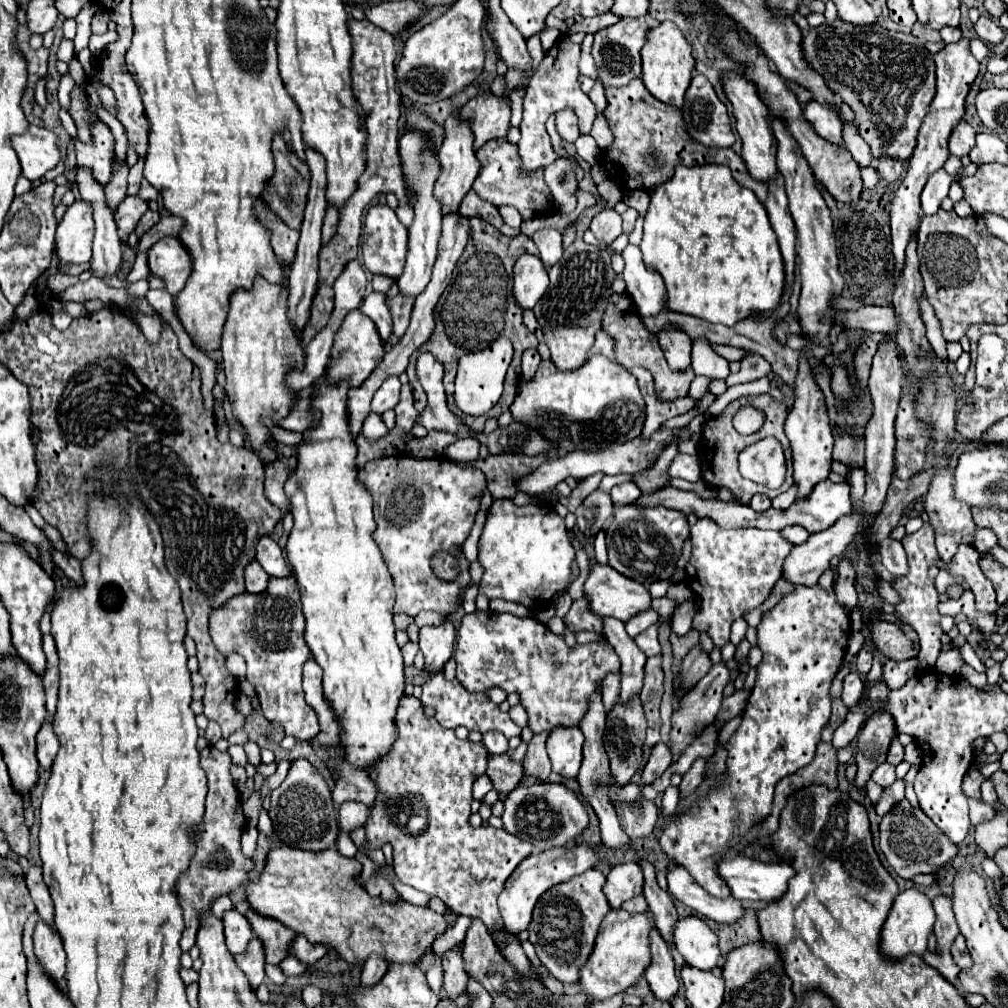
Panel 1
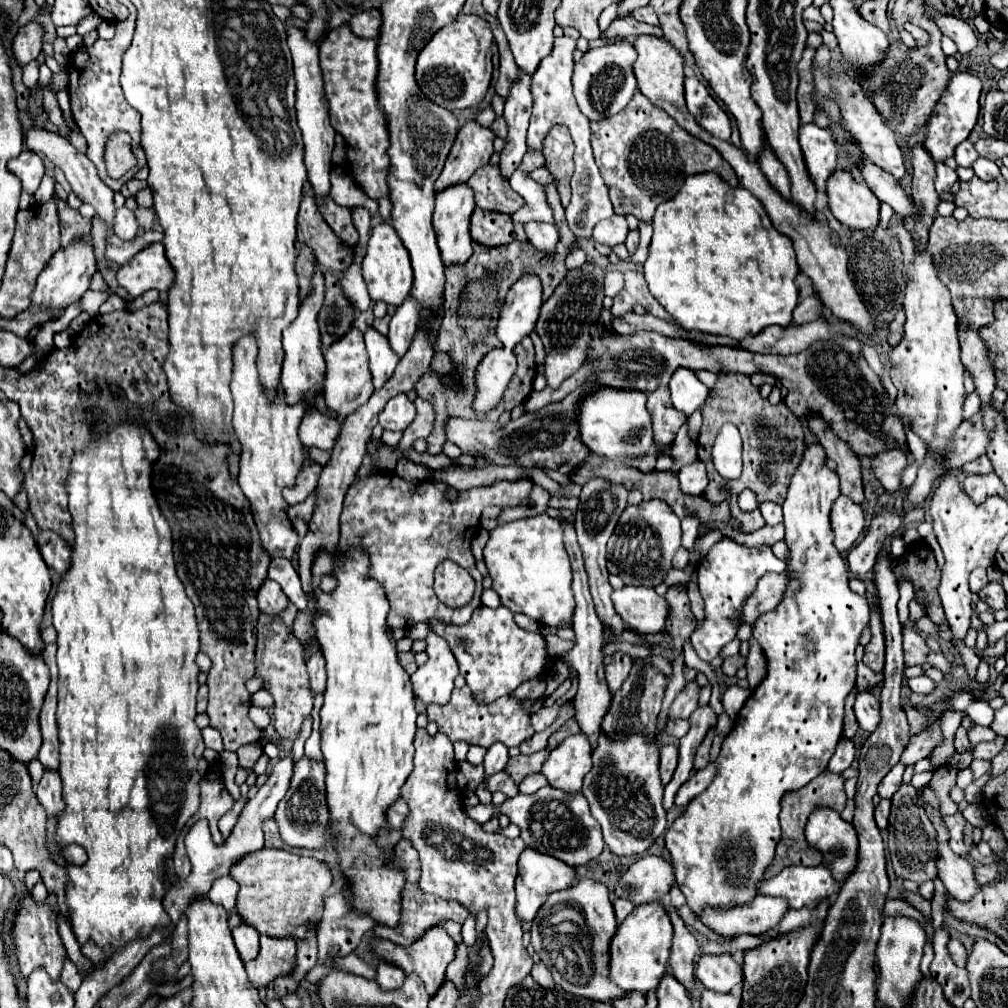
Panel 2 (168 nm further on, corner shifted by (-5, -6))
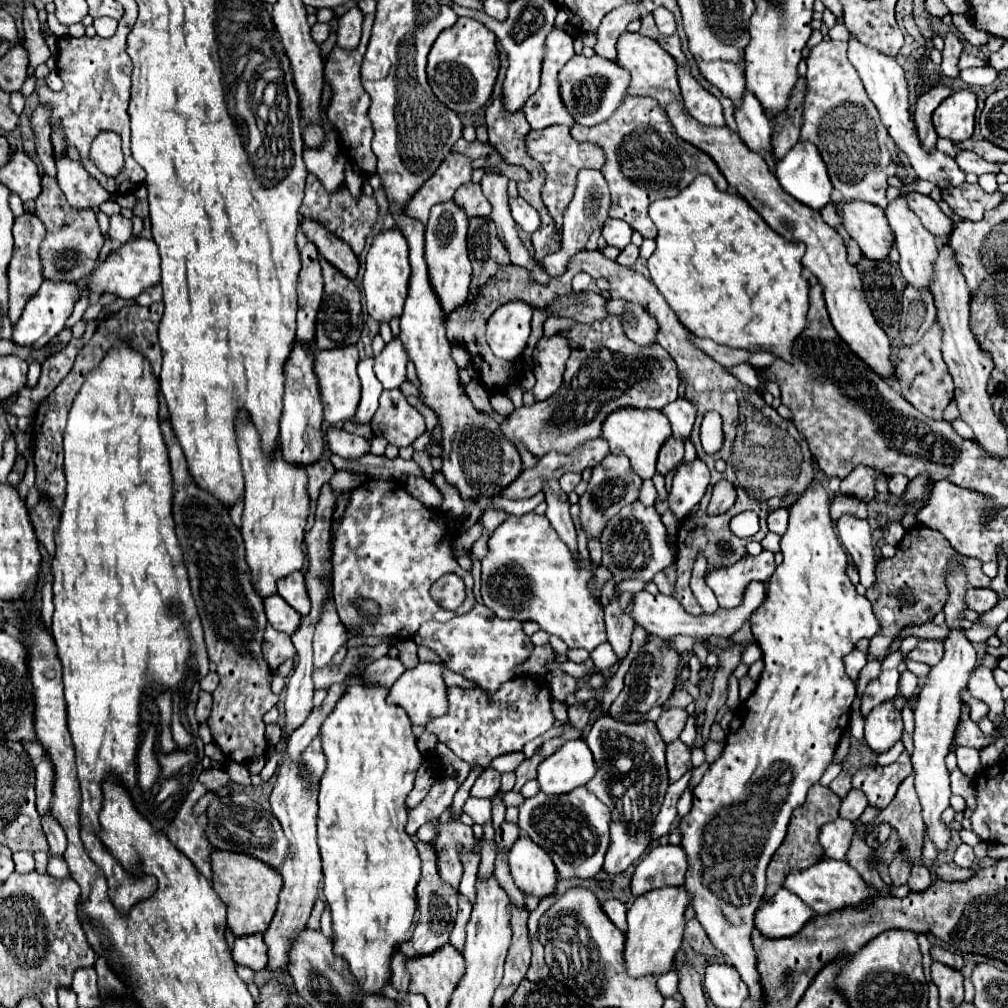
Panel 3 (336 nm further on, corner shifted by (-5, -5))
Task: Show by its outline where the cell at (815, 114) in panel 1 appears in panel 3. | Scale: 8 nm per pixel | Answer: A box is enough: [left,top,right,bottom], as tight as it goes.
[776,142,832,210]

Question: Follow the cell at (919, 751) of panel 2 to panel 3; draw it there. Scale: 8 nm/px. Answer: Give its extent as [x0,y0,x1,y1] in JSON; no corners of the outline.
[954,702,996,750]

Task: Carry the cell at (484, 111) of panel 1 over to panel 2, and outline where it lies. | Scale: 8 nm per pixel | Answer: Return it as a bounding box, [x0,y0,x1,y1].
[434,121,492,193]

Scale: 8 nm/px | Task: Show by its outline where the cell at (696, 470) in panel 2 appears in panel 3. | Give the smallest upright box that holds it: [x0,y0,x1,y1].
[668,458,710,520]

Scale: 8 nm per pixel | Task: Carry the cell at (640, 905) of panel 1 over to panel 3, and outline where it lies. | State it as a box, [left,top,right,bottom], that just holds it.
[602,900,626,928]

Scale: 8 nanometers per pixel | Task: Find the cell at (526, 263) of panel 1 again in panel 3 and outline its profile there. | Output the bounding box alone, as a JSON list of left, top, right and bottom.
[486,300,534,360]

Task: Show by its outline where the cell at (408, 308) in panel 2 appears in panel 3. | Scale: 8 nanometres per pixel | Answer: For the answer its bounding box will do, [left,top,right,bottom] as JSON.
[374,336,408,390]

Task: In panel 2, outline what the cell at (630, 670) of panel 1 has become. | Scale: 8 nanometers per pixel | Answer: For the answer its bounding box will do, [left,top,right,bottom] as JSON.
[574,479,628,637]

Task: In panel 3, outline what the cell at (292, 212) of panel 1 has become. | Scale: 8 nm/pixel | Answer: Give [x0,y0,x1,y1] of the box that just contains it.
[300,216,360,278]

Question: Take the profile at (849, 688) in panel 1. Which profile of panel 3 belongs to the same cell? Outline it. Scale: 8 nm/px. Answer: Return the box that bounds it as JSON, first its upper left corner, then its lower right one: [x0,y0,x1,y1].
[864,700,902,752]

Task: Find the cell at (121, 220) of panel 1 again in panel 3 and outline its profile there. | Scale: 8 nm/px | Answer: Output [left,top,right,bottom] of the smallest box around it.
[108,214,132,244]

